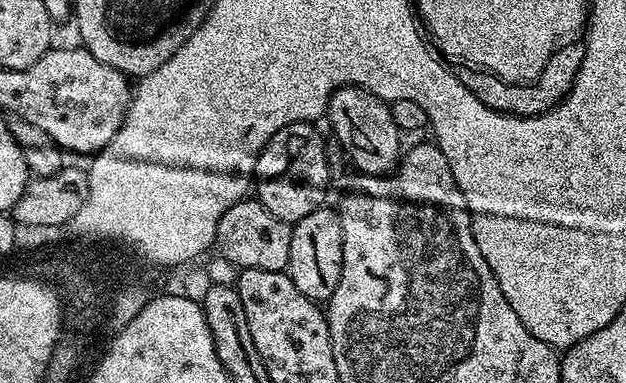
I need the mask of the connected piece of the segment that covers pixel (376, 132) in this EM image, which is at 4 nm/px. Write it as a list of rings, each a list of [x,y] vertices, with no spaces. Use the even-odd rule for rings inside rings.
[[[342,86],[330,97],[326,105],[326,114],[330,118],[333,137],[340,140],[348,162],[355,171],[364,174],[389,174],[397,167],[403,153],[403,131],[398,129],[396,120],[392,120],[389,105],[359,86]]]

